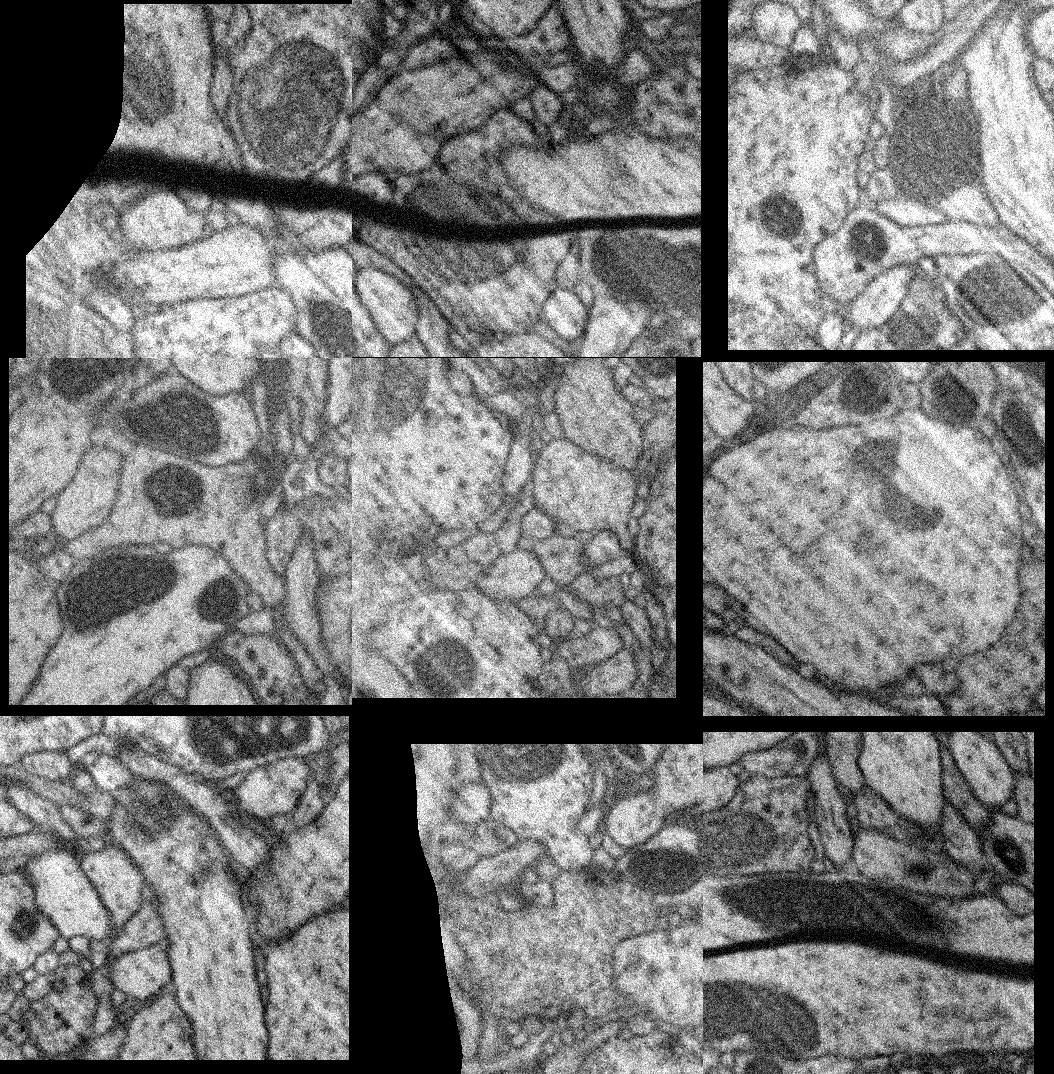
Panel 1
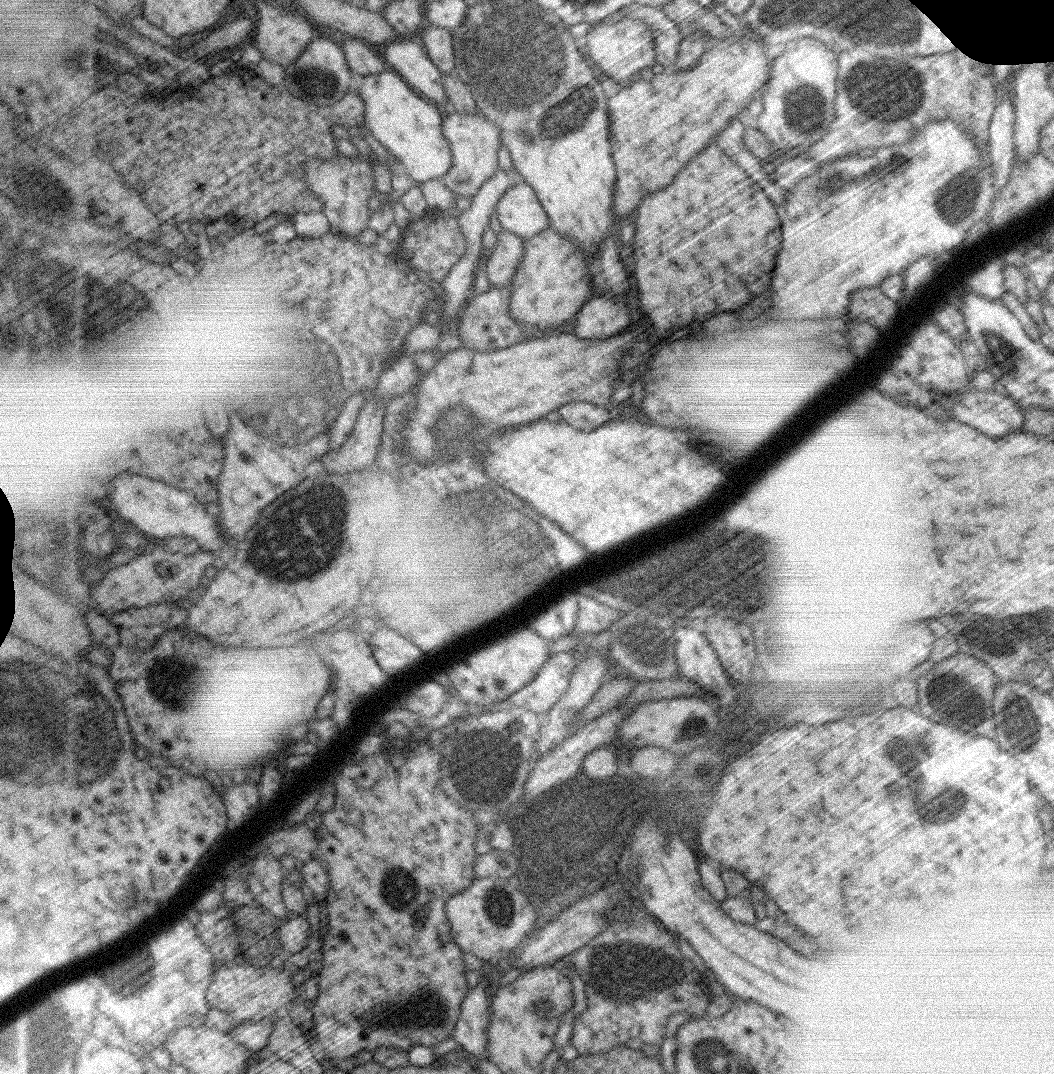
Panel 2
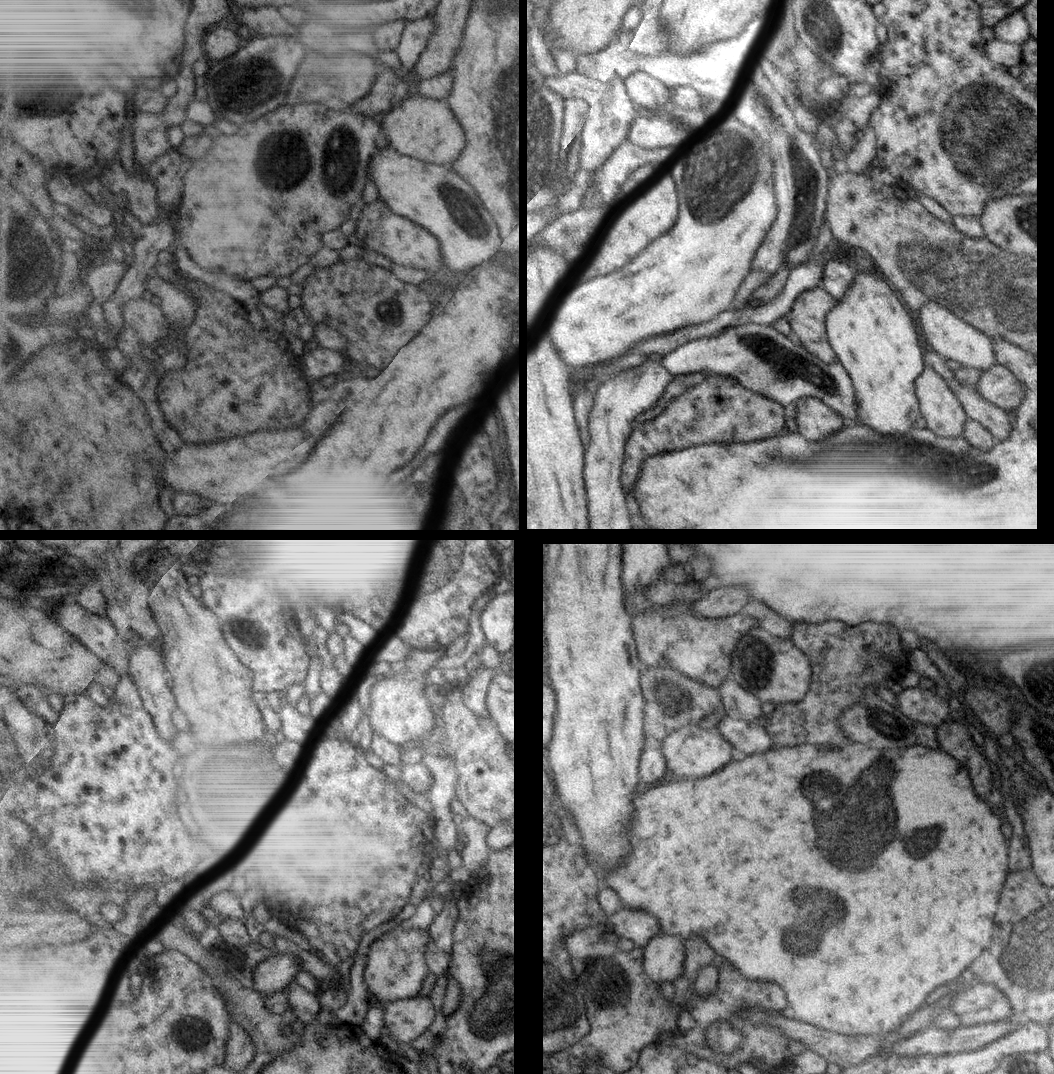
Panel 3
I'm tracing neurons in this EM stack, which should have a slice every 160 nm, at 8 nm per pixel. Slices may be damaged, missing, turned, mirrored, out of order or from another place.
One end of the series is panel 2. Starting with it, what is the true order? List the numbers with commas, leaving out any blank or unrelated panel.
2, 1, 3

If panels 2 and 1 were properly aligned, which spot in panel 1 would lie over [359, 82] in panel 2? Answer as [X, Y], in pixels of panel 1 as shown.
[702, 878]

